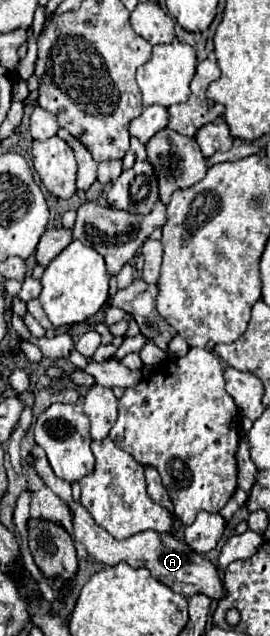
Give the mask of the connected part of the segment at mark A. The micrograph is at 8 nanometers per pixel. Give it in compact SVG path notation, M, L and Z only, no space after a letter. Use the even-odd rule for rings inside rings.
M46 456L36 458L34 468L36 468L38 476L44 480L44 484L46 484L64 504L68 504L68 508L72 510L74 540L82 542L82 544L86 546L88 554L90 554L94 560L98 560L98 562L102 562L102 564L106 564L106 566L116 566L118 562L124 560L124 562L126 562L128 566L132 566L132 568L148 568L150 574L152 574L156 580L160 580L162 584L166 584L168 588L172 588L174 592L178 592L178 594L182 594L182 596L186 596L186 598L190 598L190 596L194 596L194 594L198 594L198 592L202 592L202 594L206 594L206 596L210 596L210 598L214 598L214 600L218 600L218 596L222 596L222 580L220 580L220 576L218 576L216 566L214 566L210 560L206 560L204 556L192 552L178 536L174 536L174 534L158 534L158 532L154 532L154 530L146 530L146 532L138 532L138 534L134 534L134 536L130 536L130 538L118 540L118 538L114 538L112 534L108 534L102 526L98 526L98 524L94 522L94 518L88 514L88 510L86 510L80 502L74 502L74 500L72 500L70 482L60 480L60 478L54 476L54 472L52 472L52 468L50 468Z

